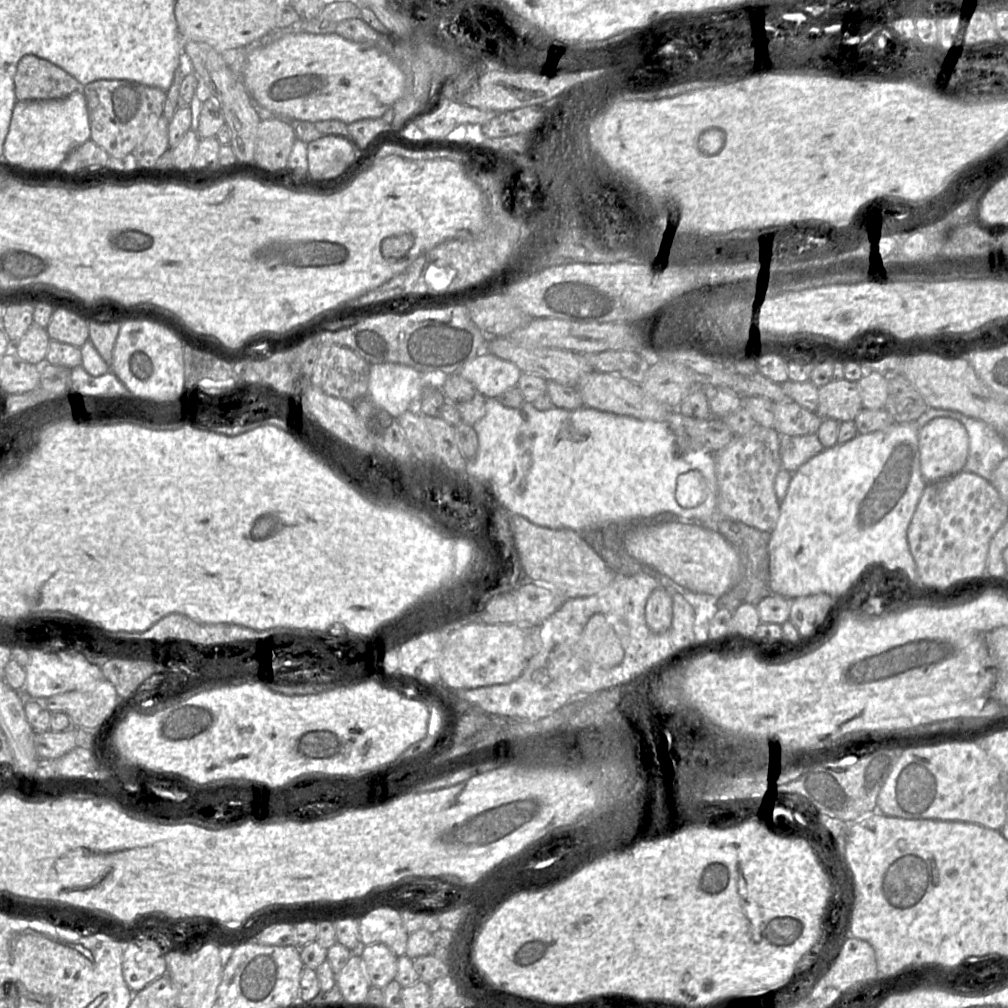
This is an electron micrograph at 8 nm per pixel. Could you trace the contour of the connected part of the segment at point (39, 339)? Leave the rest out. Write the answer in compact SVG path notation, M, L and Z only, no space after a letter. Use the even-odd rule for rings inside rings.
M33 322L20 341L16 345L12 345L12 351L27 363L42 365L49 343L50 338L46 328Z

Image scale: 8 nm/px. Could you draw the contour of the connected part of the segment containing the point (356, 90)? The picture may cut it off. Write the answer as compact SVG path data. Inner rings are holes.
M290 34L248 53L243 83L254 103L286 119L309 121L340 120L346 124L361 119L381 118L404 94L405 75L384 52L373 44L361 44L332 34Z

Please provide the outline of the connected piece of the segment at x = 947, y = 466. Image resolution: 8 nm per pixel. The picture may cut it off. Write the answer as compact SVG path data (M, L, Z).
M948 417L933 418L918 432L918 450L920 458L920 471L926 483L951 478L964 466L968 456L968 434L963 424Z

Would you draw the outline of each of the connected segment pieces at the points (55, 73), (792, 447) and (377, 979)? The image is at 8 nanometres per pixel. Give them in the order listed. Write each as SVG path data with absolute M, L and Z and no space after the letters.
M25 55L17 63L14 76L17 102L56 101L78 90L81 90L81 84L47 61L32 55Z
M817 434L782 437L780 457L782 469L794 473L801 465L824 450Z
M371 944L353 952L364 962L372 987L384 989L395 980L398 957L384 944Z

